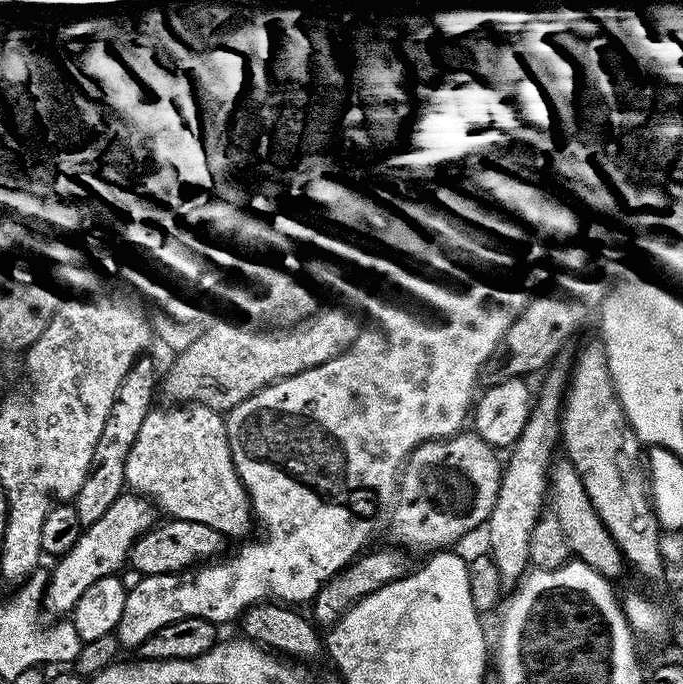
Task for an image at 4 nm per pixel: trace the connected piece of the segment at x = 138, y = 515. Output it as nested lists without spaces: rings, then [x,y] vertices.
[[[131,490],[121,494],[114,502],[114,506],[110,506],[110,510],[106,510],[102,518],[98,518],[98,522],[87,525],[81,531],[78,542],[70,546],[67,554],[55,561],[56,569],[53,570],[52,576],[50,572],[46,580],[43,607],[47,611],[49,608],[52,612],[60,612],[56,614],[71,613],[78,598],[82,596],[82,590],[94,586],[98,578],[117,575],[125,567],[132,543],[146,529],[157,523],[157,520],[154,505],[147,496],[141,496]]]

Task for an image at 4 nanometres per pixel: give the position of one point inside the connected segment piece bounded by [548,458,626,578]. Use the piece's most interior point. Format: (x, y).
(588, 540)

